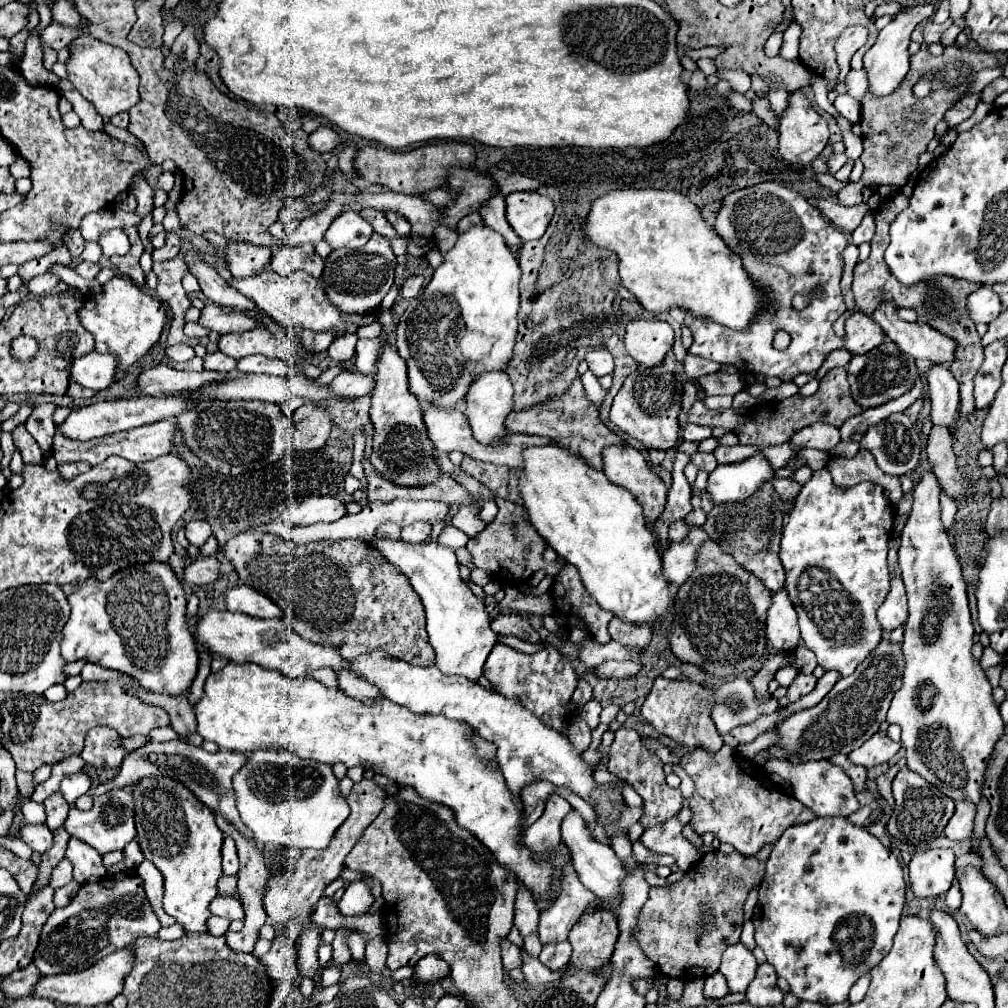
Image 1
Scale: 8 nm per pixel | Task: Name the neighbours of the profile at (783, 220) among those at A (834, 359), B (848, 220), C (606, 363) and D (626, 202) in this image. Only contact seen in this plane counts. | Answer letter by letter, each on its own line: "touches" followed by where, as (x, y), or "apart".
A: touches (828, 355)
B: touches (828, 220)
C: apart
D: touches (741, 263)

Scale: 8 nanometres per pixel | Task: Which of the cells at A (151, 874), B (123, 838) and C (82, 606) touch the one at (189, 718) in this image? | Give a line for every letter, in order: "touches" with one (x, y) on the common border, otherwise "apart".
A: apart
B: apart
C: touches (160, 693)

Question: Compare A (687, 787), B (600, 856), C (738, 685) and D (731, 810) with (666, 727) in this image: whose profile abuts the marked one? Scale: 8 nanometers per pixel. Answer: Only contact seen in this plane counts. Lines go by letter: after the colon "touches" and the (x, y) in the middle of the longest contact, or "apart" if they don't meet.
A: apart
B: apart
C: touches (710, 713)
D: touches (708, 749)

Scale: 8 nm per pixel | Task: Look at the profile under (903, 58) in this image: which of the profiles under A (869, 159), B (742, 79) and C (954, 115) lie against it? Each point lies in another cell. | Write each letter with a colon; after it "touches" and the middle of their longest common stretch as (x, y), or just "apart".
A: touches (897, 86)
B: apart
C: apart

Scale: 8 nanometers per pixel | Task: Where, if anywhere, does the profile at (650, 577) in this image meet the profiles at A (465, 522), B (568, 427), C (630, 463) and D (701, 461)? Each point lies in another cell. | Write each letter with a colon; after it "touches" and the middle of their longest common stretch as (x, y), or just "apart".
A: apart
B: touches (579, 455)
C: touches (632, 496)
D: apart

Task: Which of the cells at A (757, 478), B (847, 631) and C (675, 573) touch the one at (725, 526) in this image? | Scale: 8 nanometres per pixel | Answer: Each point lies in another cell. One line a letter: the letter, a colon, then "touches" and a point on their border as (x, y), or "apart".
A: touches (734, 501)
B: touches (779, 556)
C: touches (705, 533)

